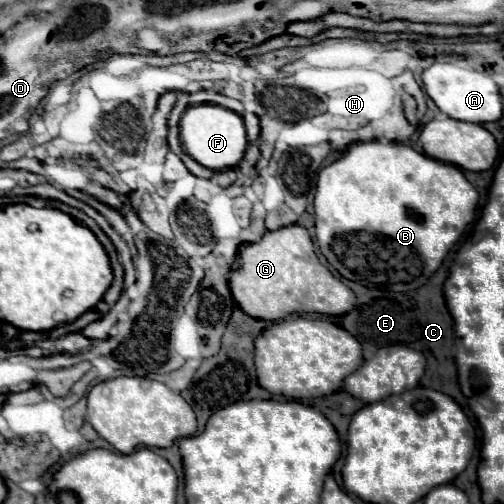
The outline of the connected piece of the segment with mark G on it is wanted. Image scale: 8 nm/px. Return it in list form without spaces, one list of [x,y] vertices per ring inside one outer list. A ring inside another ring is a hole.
[[[300,225],[268,231],[258,243],[242,245],[228,285],[240,309],[264,321],[276,321],[290,313],[346,315],[356,305],[356,295],[318,261],[312,239]]]

